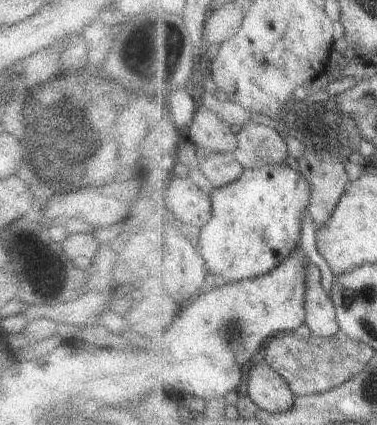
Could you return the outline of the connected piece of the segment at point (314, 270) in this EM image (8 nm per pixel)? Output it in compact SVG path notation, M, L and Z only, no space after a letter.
M309 262L309 295L308 295L308 327L316 336L331 337L341 331L338 309L333 301L332 292L326 291L322 285L321 269L315 262Z

